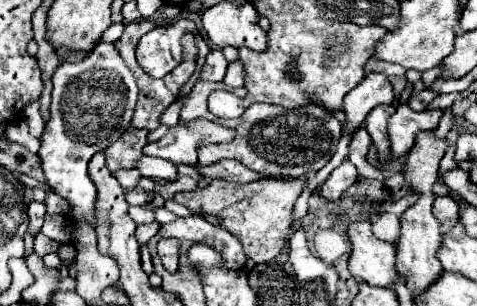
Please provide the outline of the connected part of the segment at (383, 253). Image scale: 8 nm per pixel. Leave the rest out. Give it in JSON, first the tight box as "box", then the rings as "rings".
{"box":[349,222,397,288],"rings":[[[353,222],[349,228],[353,252],[349,256],[349,272],[353,278],[367,282],[369,286],[393,288],[397,276],[397,250],[373,236],[371,222]]]}

